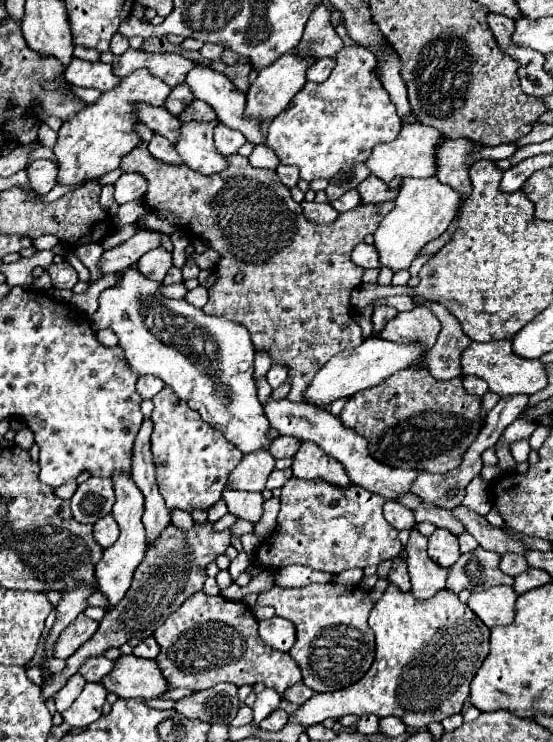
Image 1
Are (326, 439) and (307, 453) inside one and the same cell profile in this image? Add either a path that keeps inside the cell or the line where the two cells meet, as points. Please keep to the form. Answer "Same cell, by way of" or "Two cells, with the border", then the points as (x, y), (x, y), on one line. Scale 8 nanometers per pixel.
Two cells, with the border (300, 441), (311, 440), (313, 443), (318, 444), (326, 454), (341, 462), (350, 477), (351, 483)

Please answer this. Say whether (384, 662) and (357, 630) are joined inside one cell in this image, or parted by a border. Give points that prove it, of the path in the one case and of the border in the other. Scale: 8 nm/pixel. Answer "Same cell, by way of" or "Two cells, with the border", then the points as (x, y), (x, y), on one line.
Two cells, with the border (337, 691), (347, 688), (358, 682), (360, 678), (363, 678), (374, 661), (375, 634), (368, 624), (368, 618), (375, 603)

